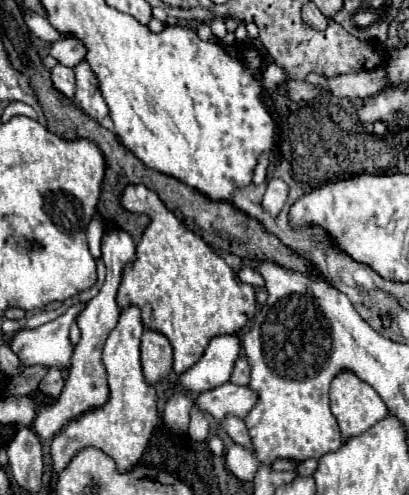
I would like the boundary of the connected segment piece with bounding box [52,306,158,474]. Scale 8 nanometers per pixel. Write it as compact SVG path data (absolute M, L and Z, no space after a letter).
M136 306L128 308L120 314L118 326L110 332L104 344L104 366L108 370L108 386L110 396L104 406L92 408L66 424L52 440L52 474L60 472L76 450L84 446L96 446L108 456L112 456L120 468L120 472L130 470L142 456L152 430L158 424L158 394L156 390L144 382L142 366L140 366L140 338L144 326L140 320L140 310Z

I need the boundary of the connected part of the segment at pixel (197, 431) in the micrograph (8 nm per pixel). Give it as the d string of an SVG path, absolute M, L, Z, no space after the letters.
M192 408L190 410L190 426L188 426L188 436L196 442L204 442L208 440L208 432L210 432L210 426L208 426L208 420L204 416L204 412L200 408Z

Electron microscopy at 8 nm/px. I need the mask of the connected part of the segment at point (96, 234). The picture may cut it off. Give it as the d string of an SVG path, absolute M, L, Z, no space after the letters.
M94 216L92 222L88 224L88 244L90 244L92 256L98 260L100 246L102 246L102 220L100 220L100 216Z

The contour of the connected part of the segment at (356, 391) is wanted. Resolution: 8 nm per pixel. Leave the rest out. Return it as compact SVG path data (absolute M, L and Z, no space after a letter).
M342 372L332 380L330 406L344 442L388 418L388 408L376 390L350 372Z

